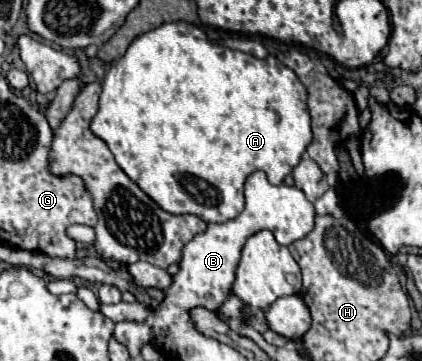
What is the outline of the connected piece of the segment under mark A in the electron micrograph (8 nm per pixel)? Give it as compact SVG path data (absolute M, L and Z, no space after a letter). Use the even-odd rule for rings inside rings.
M169 22L161 24L155 30L149 30L147 34L141 34L131 42L125 56L121 56L117 62L111 64L109 72L103 80L103 92L99 98L99 110L91 120L91 132L99 136L109 150L115 156L115 162L121 166L121 170L149 196L153 198L165 212L169 214L195 214L203 218L209 224L221 224L227 220L233 220L243 210L243 186L249 174L255 170L263 170L267 174L267 180L271 184L281 184L287 174L293 172L293 168L299 164L301 154L305 152L307 144L311 142L311 116L307 110L307 90L299 82L297 74L275 60L259 60L255 56L249 56L245 52L229 50L223 46L215 46L207 40L205 32L189 22Z

